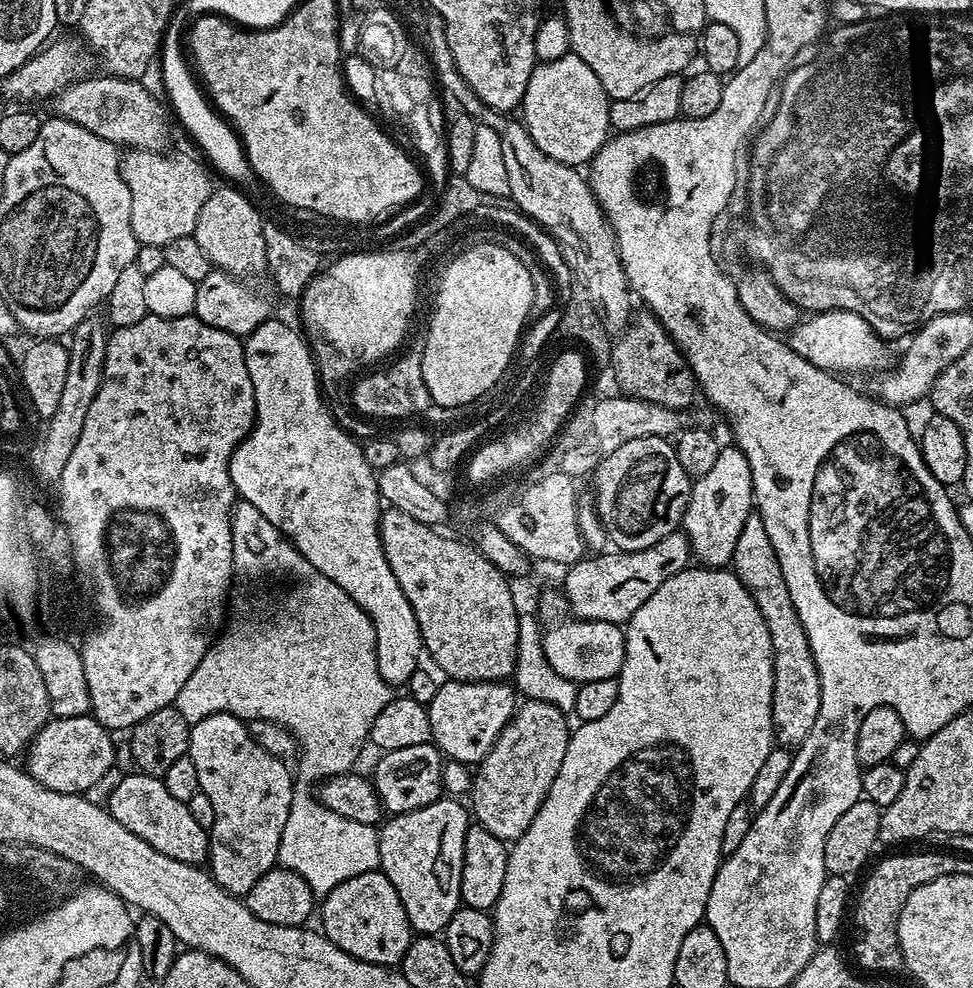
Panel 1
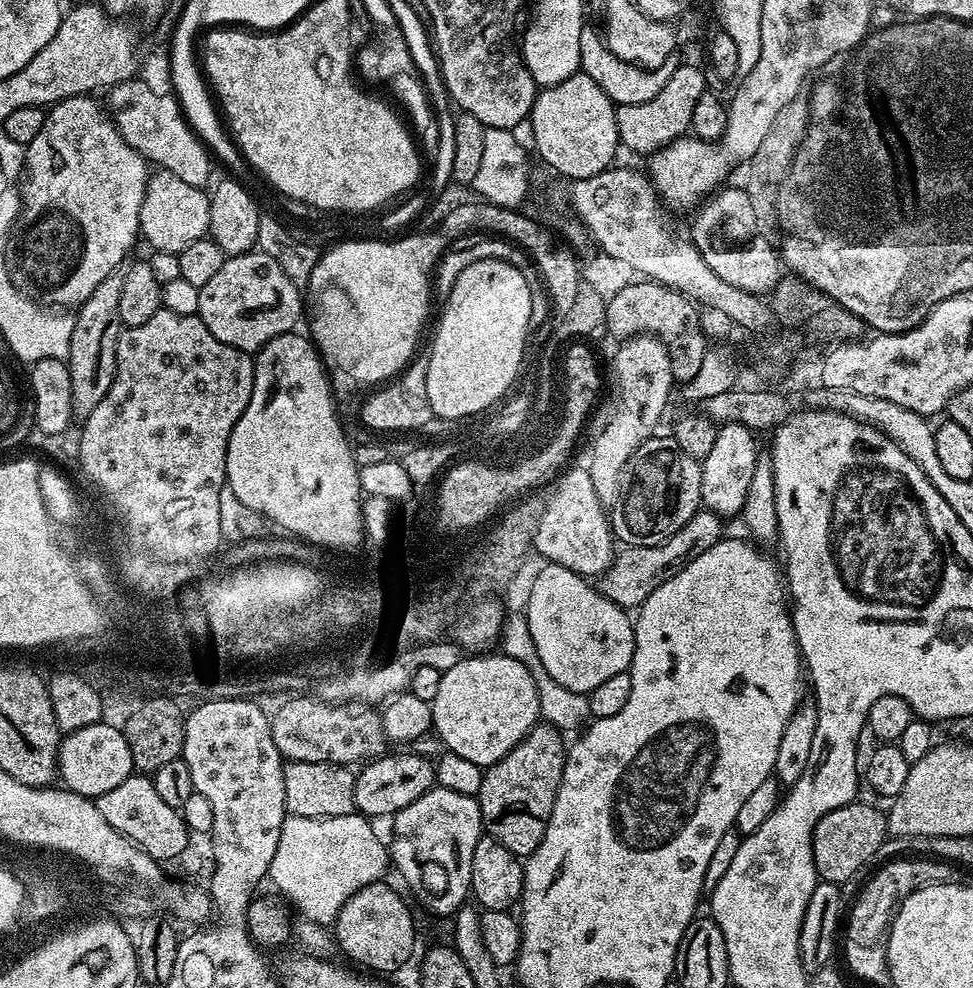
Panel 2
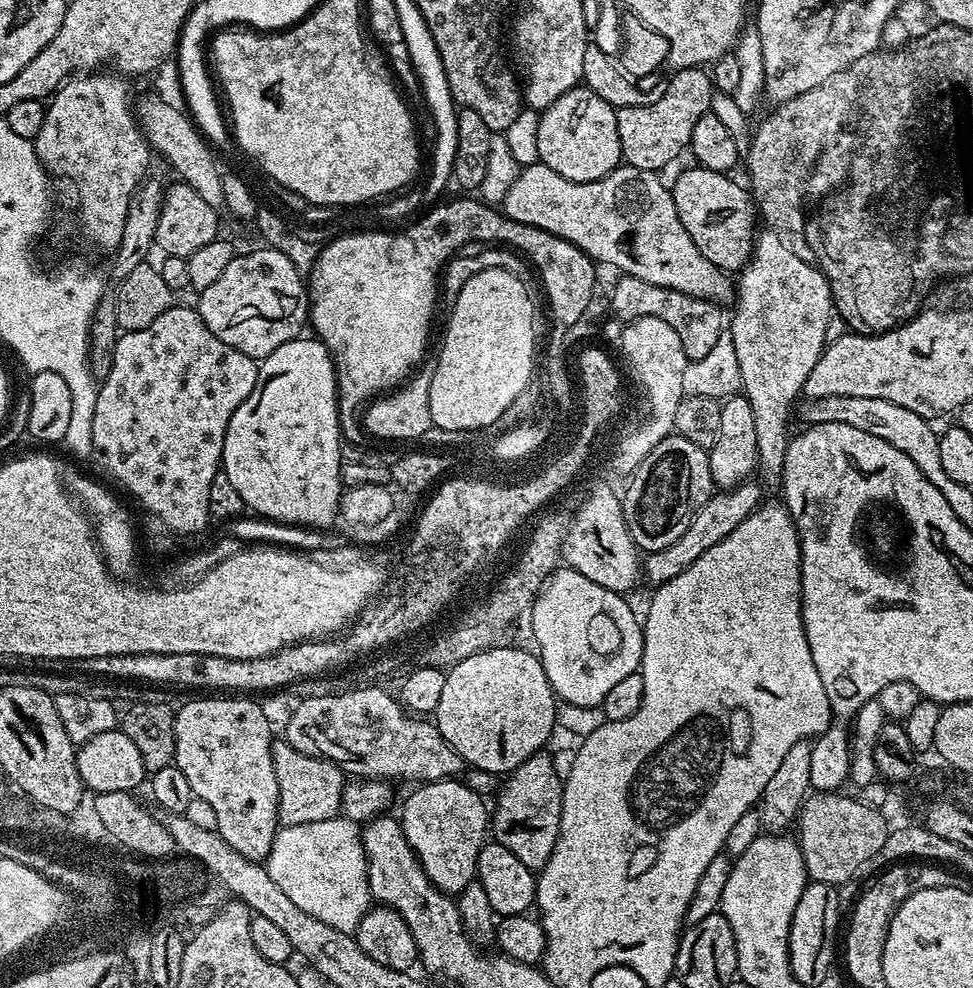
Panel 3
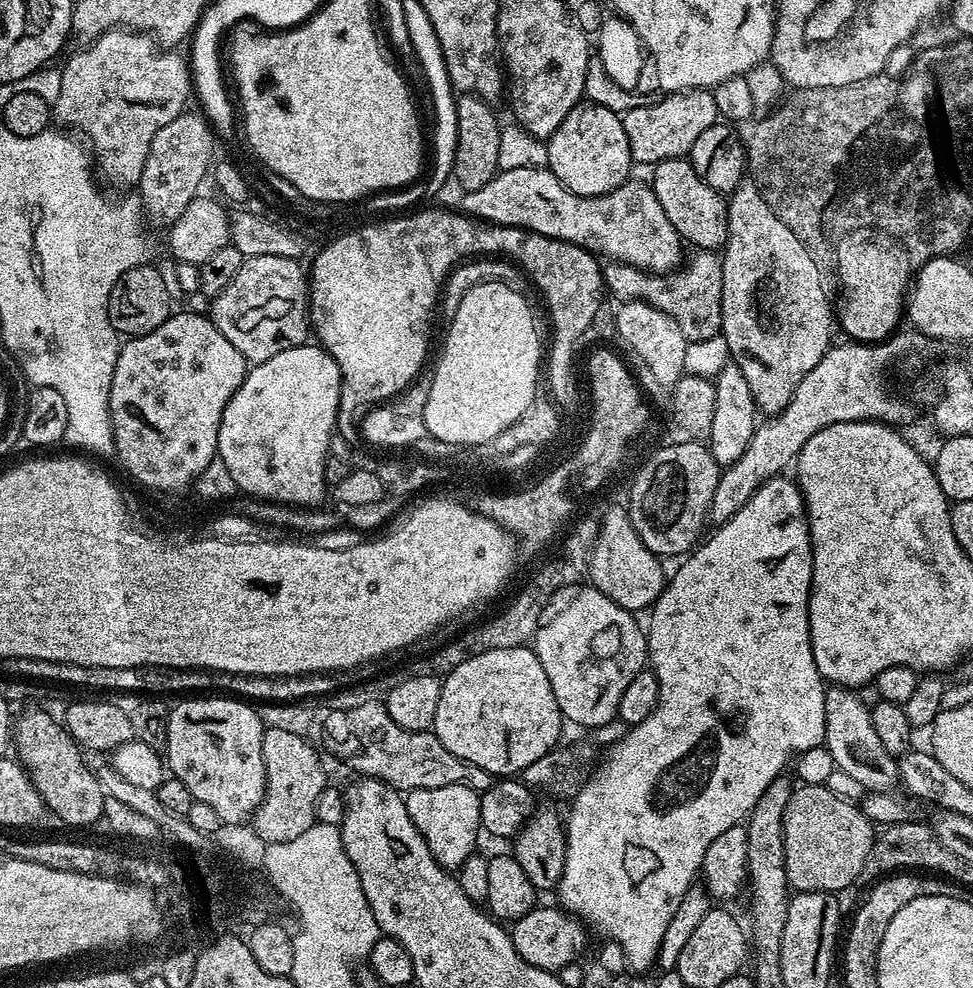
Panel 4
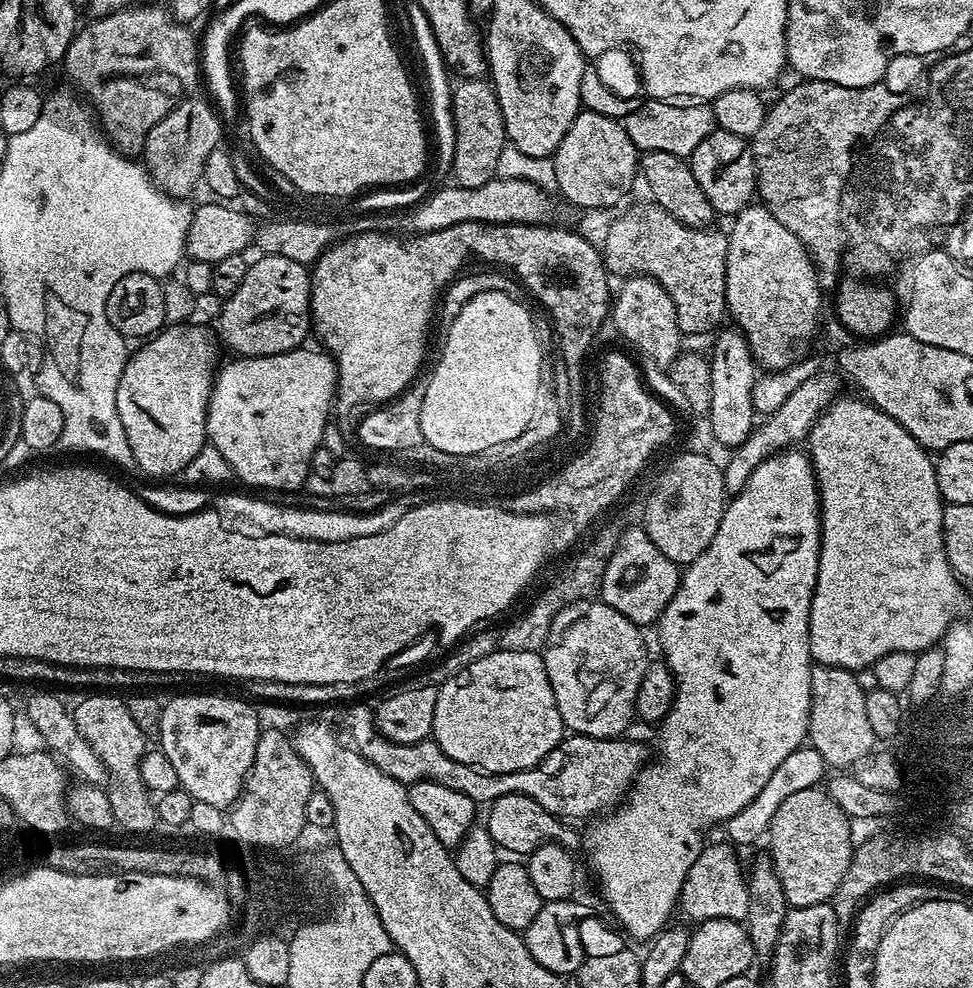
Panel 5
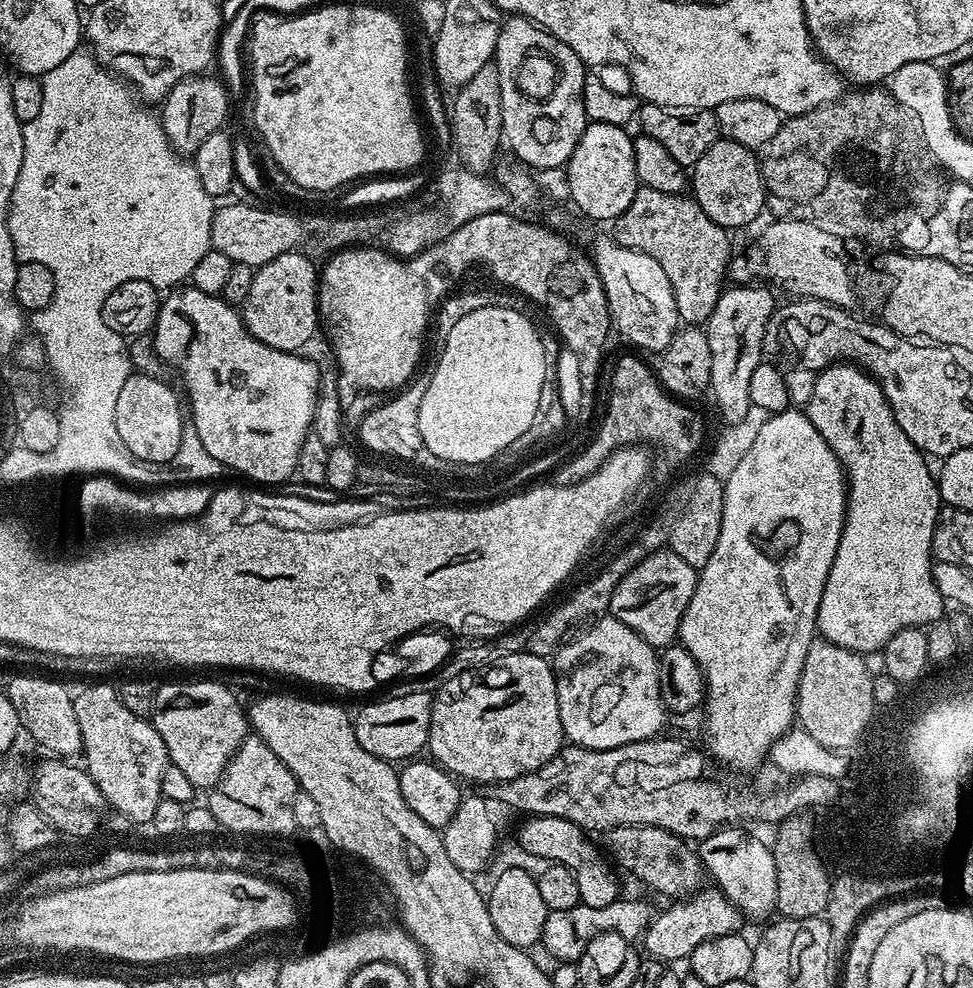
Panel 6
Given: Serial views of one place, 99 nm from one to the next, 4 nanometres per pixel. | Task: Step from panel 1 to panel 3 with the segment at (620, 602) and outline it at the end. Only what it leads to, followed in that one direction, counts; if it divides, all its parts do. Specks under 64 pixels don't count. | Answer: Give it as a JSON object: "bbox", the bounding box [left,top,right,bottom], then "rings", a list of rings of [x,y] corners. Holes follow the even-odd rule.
{"bbox":[643,482,762,586],"rings":[[[745,482],[735,490],[720,490],[709,496],[696,511],[694,518],[690,518],[690,526],[686,526],[686,534],[682,534],[678,542],[670,542],[670,546],[666,546],[662,551],[650,552],[643,557],[643,579],[648,579],[652,586],[659,586],[670,582],[670,578],[678,578],[678,574],[682,574],[686,566],[698,562],[698,558],[702,558],[702,554],[706,554],[710,546],[718,546],[722,538],[734,534],[734,530],[742,526],[745,518],[757,511],[762,502],[760,492],[762,493],[762,488],[759,483]]]}

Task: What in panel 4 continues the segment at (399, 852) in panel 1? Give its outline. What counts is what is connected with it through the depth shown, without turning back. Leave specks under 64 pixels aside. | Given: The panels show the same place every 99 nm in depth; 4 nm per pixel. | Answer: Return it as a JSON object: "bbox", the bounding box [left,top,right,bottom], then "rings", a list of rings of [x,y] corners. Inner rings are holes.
{"bbox":[404,784,482,870],"rings":[[[464,784],[438,786],[434,790],[414,790],[407,793],[404,805],[414,826],[418,826],[422,838],[426,838],[430,854],[434,854],[441,868],[459,870],[466,858],[477,851],[476,839],[482,836],[481,793],[470,790]]]}

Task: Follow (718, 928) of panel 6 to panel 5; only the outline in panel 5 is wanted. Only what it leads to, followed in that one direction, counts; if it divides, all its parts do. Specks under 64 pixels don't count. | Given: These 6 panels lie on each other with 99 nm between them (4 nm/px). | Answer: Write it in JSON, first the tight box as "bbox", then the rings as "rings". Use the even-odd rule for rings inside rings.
{"bbox":[679,843,750,922],"rings":[[[705,843],[704,849],[698,854],[694,866],[686,874],[686,882],[680,891],[679,911],[691,922],[713,920],[714,918],[730,918],[731,920],[747,921],[750,910],[748,897],[748,879],[745,869],[740,869],[740,860],[736,857],[737,849],[731,843]]]}

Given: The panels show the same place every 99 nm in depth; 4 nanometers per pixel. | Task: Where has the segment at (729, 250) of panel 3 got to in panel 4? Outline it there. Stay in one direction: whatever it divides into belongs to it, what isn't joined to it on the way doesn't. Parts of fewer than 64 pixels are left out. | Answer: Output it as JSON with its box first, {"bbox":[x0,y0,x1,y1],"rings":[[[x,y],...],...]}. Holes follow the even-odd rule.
{"bbox":[650,159,728,250],"rings":[[[691,159],[663,160],[651,169],[650,186],[662,202],[666,216],[680,239],[696,250],[720,250],[728,242],[728,201],[715,192],[694,170]]]}

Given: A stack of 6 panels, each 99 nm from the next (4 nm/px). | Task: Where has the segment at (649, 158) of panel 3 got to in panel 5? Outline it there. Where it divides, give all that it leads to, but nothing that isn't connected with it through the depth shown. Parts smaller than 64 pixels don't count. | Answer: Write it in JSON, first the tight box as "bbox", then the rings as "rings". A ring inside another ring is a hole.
{"bbox":[622,98,717,158],"rings":[[[651,98],[645,101],[645,104],[637,103],[636,109],[622,120],[626,134],[630,134],[630,142],[634,142],[637,153],[665,152],[688,158],[694,150],[698,150],[702,138],[717,131],[716,119],[707,103],[669,102]]]}

